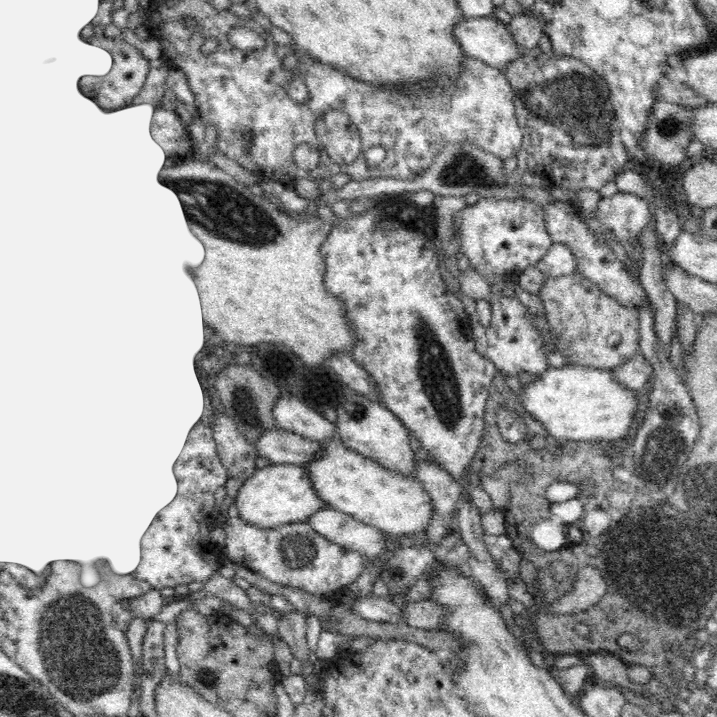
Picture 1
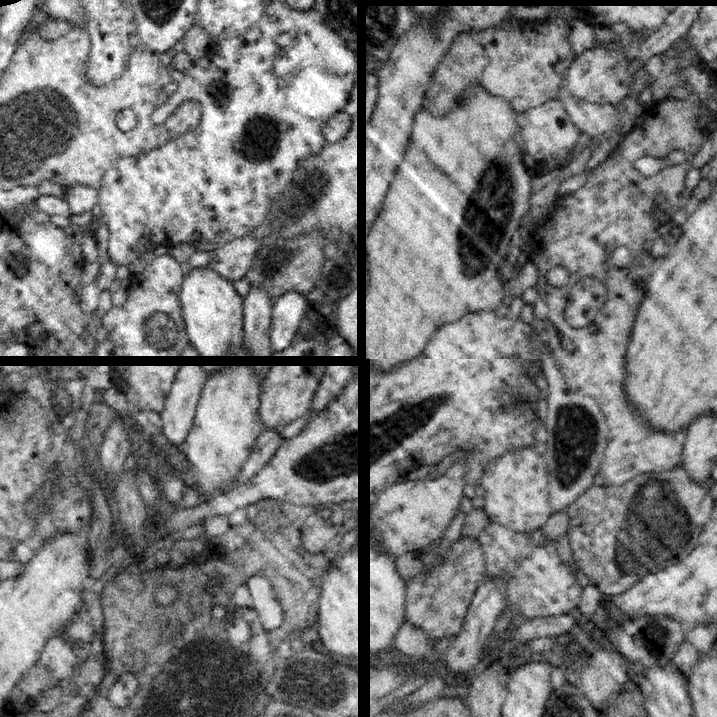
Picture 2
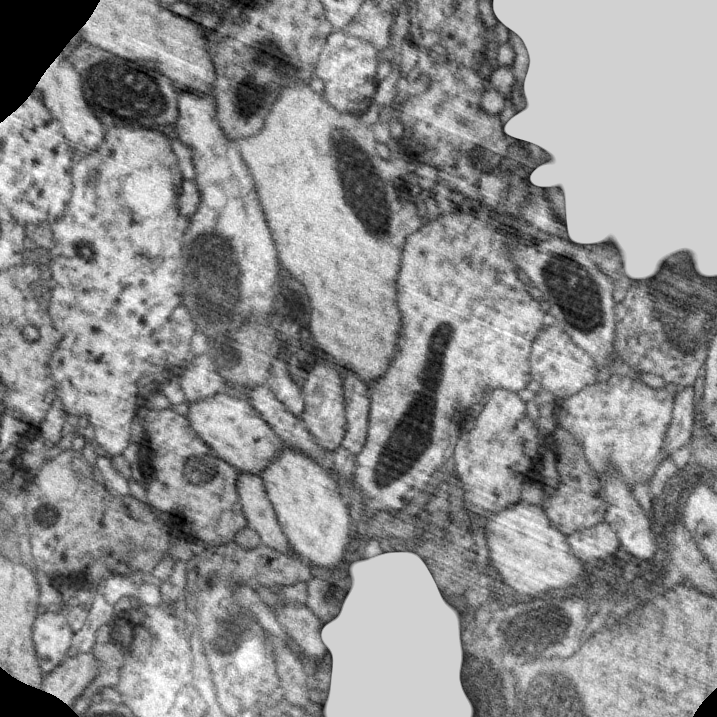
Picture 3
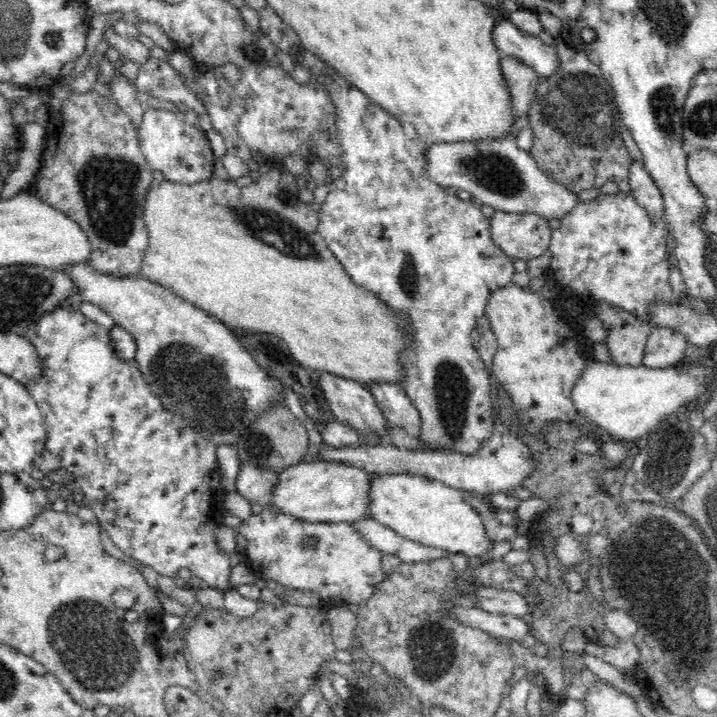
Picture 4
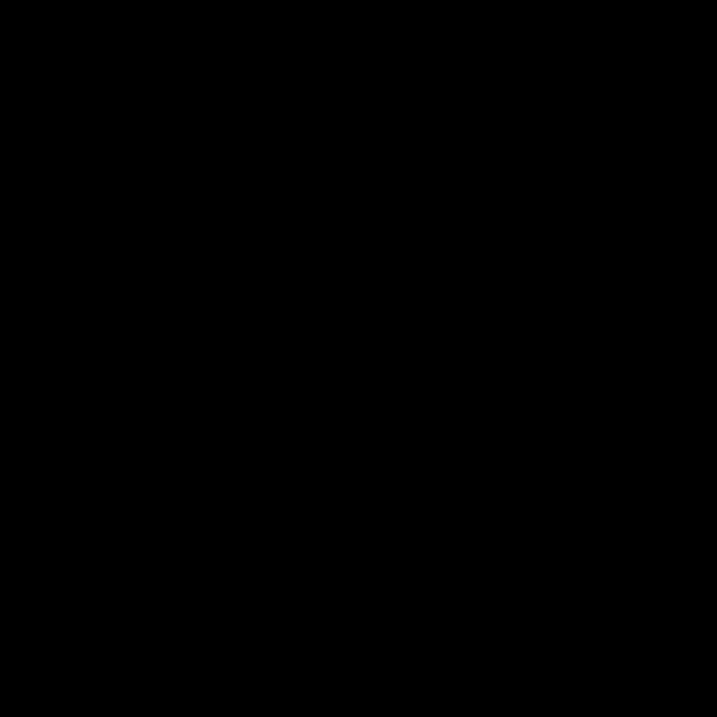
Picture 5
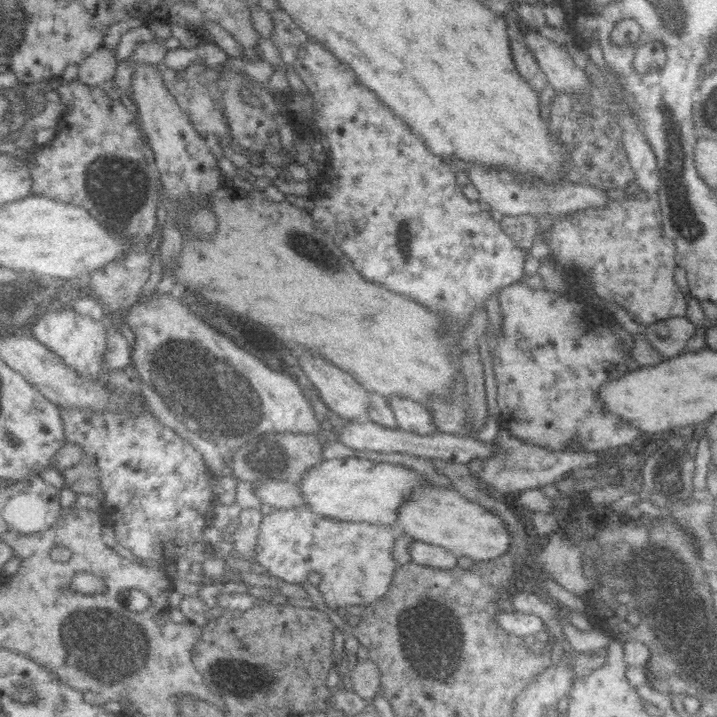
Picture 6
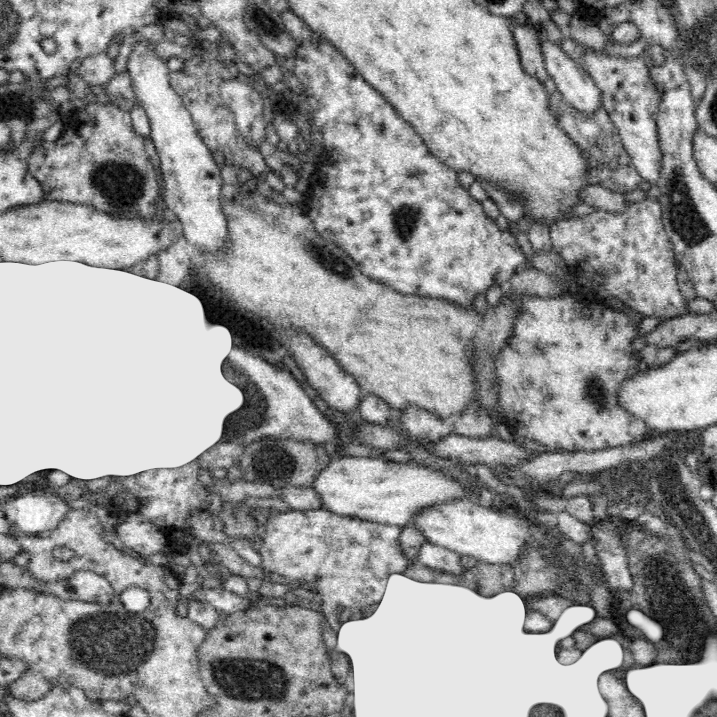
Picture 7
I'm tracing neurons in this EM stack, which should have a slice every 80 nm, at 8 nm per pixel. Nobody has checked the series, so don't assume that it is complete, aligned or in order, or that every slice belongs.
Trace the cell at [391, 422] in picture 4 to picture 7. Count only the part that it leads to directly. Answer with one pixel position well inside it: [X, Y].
[422, 425]

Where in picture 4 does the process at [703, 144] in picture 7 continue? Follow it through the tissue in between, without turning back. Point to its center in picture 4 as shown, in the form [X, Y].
[714, 175]

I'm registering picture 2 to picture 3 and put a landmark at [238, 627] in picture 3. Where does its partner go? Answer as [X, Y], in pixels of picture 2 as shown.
[90, 488]

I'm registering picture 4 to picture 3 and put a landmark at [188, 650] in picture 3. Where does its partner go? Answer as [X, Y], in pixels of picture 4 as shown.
[409, 693]

